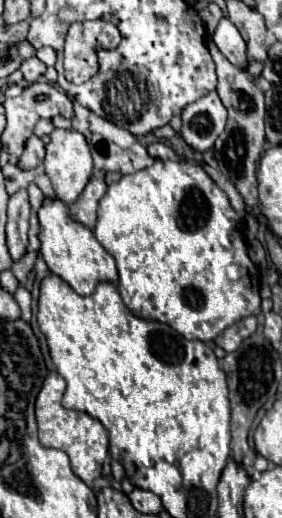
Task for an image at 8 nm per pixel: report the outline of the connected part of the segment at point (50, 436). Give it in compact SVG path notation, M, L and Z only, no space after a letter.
M48 374L44 378L44 384L36 396L36 422L38 422L38 438L40 444L46 448L58 448L64 450L70 458L72 472L82 478L86 484L94 482L100 476L102 462L108 456L108 432L100 424L100 420L88 416L86 412L78 410L66 410L62 402L62 394L66 390L64 378L58 374Z

